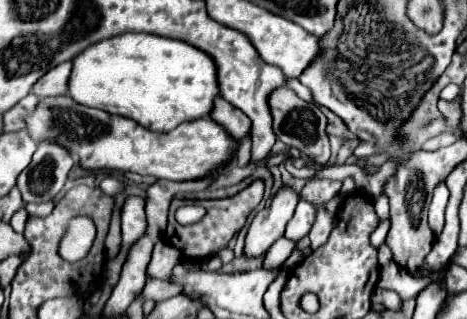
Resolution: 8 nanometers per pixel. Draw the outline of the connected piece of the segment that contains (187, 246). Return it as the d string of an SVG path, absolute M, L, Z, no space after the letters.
M255 180L251 186L247 186L243 192L239 192L239 194L235 194L231 198L225 198L225 200L205 200L207 214L203 216L203 220L199 220L195 224L189 224L189 226L181 226L173 218L173 212L177 210L177 206L183 204L183 202L179 202L179 198L173 198L171 208L169 208L169 222L167 222L167 230L163 234L163 240L167 244L179 248L183 252L183 256L191 258L191 260L203 260L207 256L213 256L221 248L225 248L227 242L245 226L247 216L261 202L261 198L263 198L263 182Z

